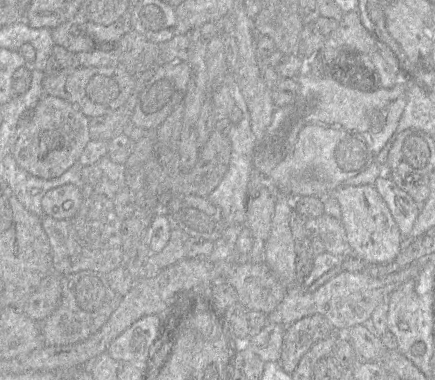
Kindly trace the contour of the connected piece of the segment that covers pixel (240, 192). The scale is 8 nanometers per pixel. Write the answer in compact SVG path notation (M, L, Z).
M230 71L225 75L222 83L228 84L230 94L235 105L241 110L242 117L241 120L232 127L227 135L232 146L230 164L227 167L228 171L219 185L209 194L207 199L212 204L220 207L223 219L227 226L237 224L244 225L246 220L247 187L253 171L253 155L256 138L251 130L250 114L246 102L233 74Z

